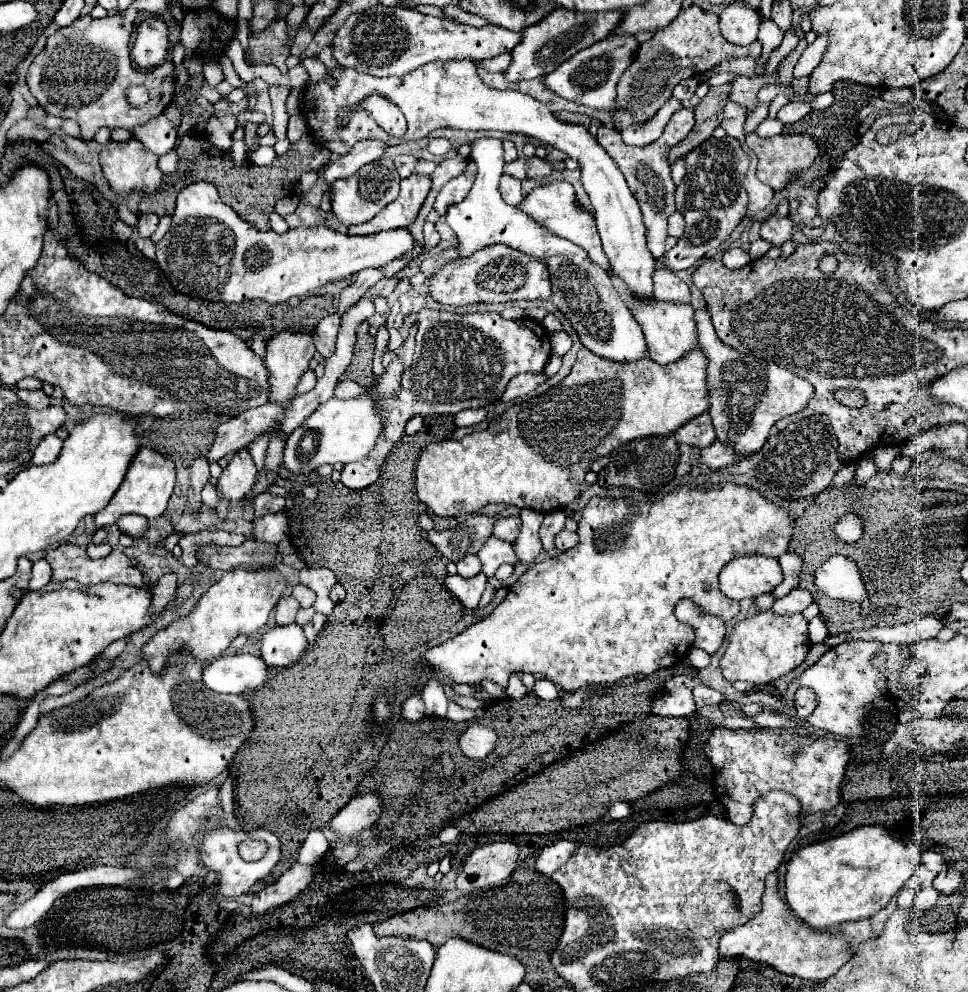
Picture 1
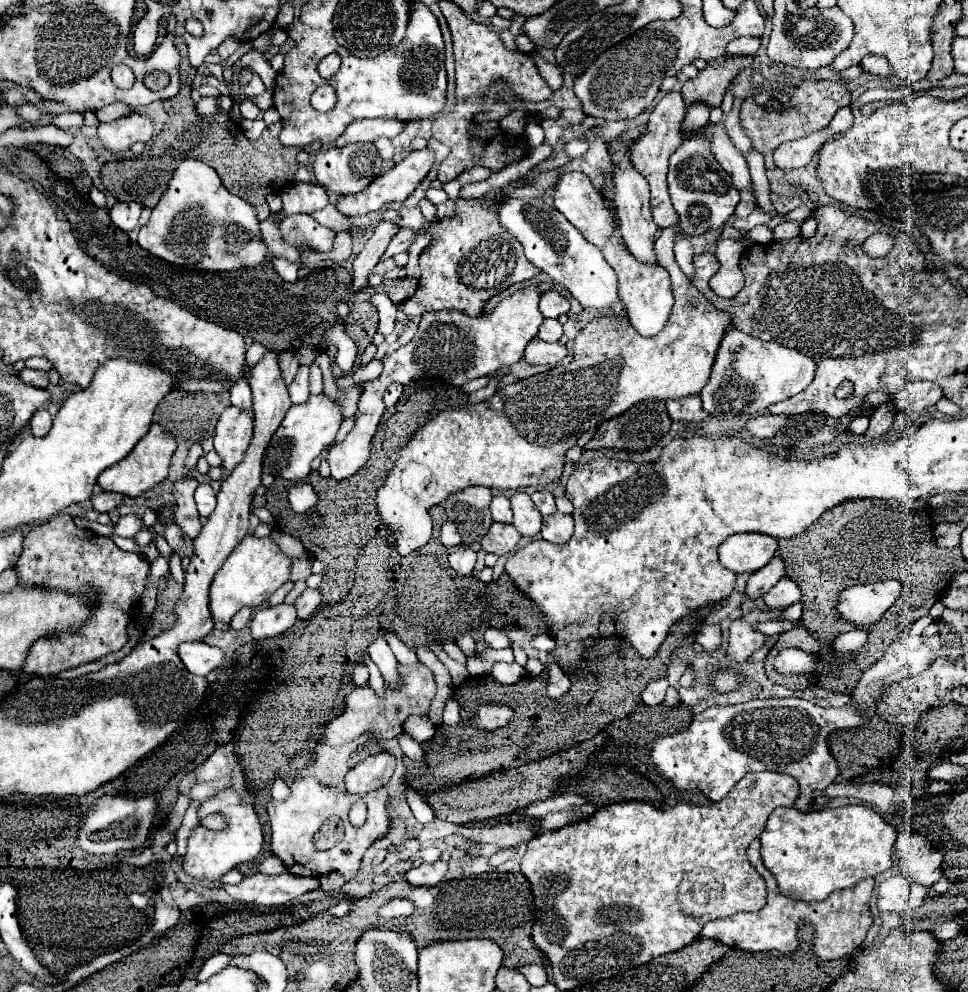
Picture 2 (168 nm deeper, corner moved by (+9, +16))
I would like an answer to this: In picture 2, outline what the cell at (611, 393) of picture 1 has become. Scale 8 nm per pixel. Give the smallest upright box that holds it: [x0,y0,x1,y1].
[375,224,731,556]

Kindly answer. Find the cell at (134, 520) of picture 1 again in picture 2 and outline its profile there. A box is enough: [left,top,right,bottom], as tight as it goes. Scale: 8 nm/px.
[93,492,123,512]

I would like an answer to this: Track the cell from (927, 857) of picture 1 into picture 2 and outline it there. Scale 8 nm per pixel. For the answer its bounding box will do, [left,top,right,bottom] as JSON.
[895,832,941,886]

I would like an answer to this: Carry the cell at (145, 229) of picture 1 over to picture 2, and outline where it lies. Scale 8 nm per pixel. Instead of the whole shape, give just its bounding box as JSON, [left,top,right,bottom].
[109,202,143,232]

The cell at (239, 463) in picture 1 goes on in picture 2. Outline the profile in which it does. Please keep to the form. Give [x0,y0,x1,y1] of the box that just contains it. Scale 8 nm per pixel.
[215,406,253,470]

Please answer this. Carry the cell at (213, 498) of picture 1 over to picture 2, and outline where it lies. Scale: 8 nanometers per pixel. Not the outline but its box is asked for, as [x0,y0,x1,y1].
[195,482,215,516]

